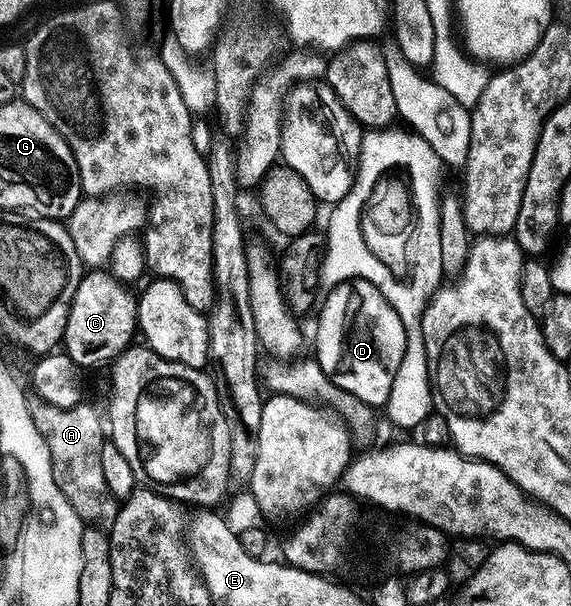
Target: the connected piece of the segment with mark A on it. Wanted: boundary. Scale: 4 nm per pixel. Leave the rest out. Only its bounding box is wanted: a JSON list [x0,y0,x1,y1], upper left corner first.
[28,397,121,529]

